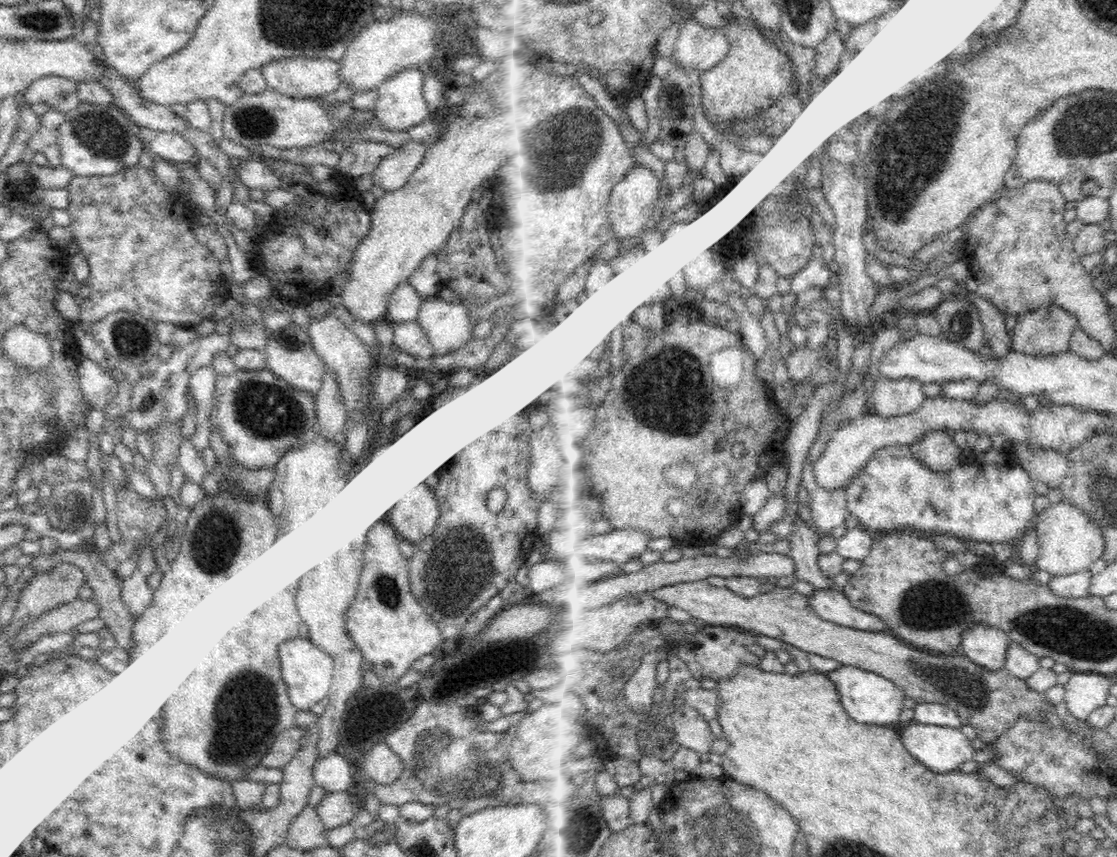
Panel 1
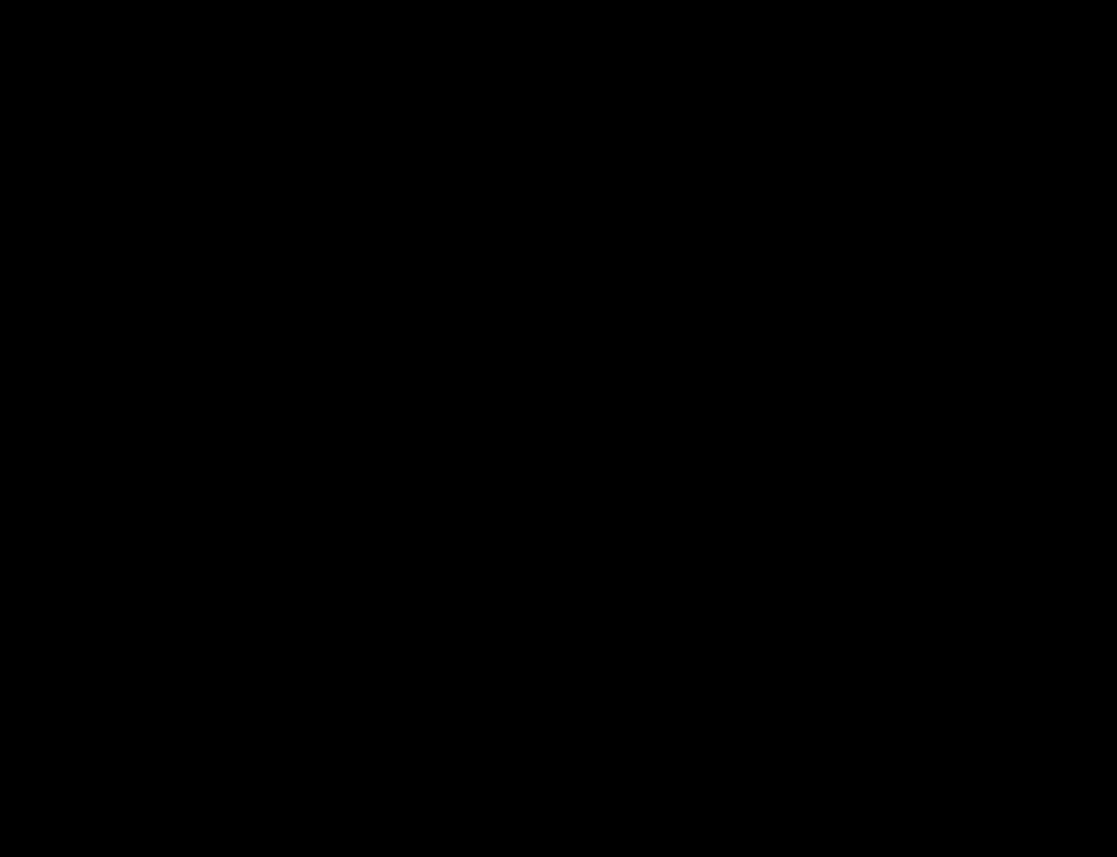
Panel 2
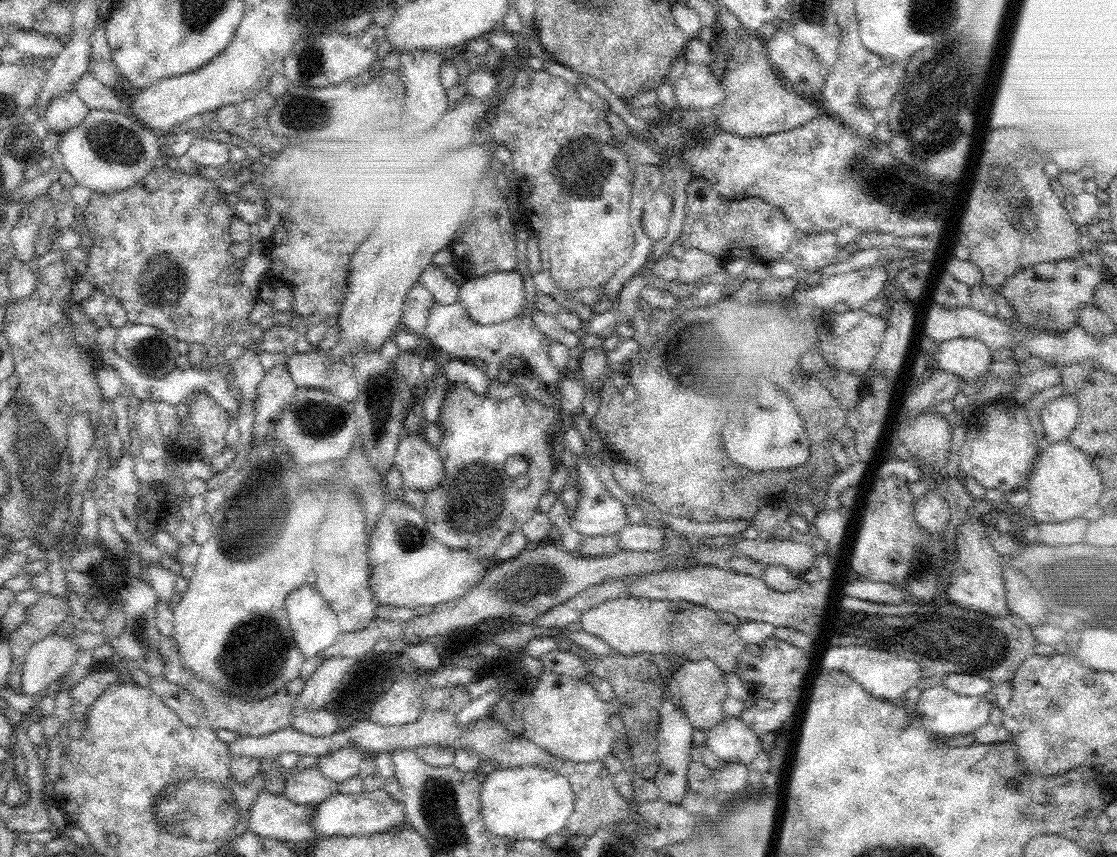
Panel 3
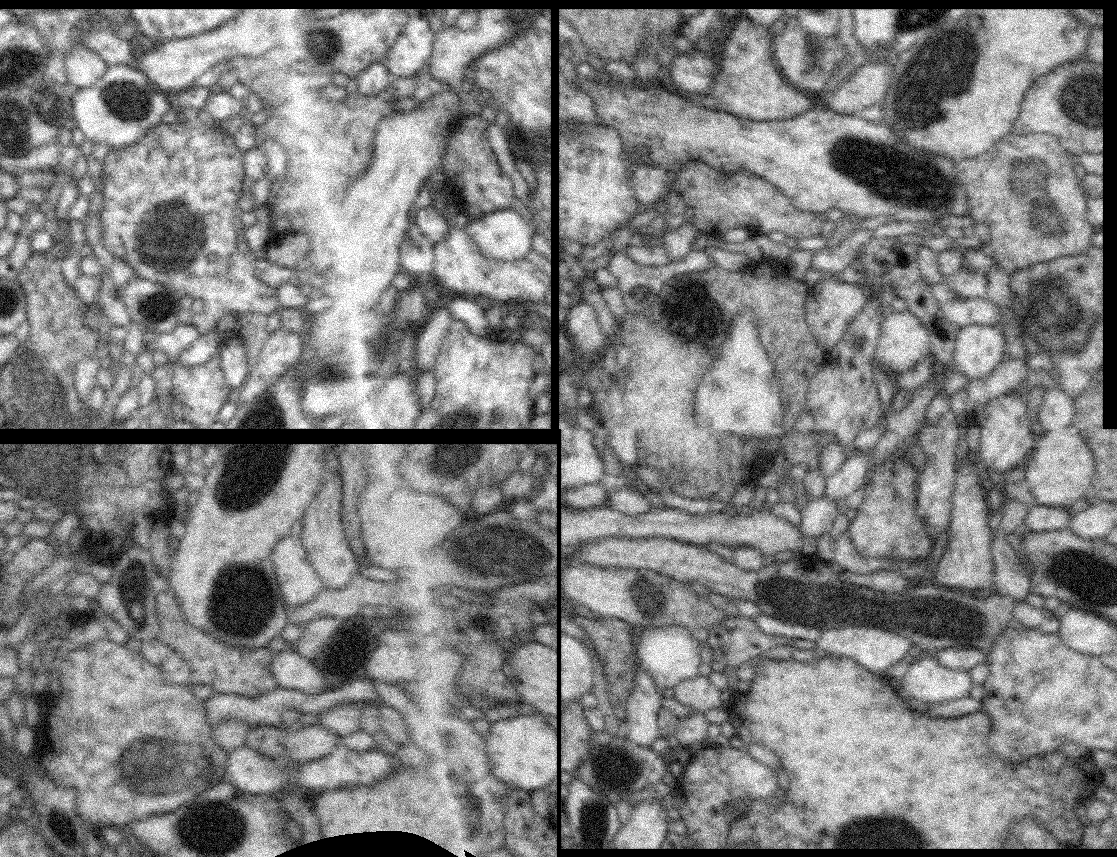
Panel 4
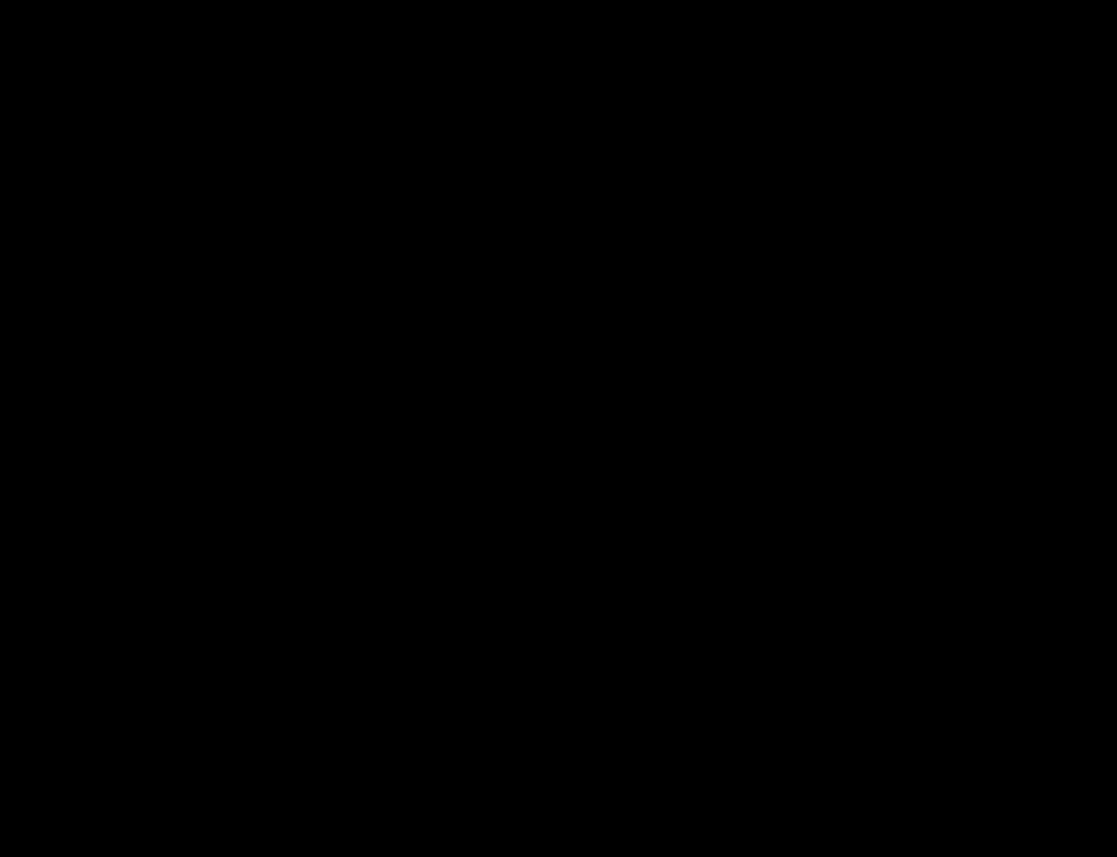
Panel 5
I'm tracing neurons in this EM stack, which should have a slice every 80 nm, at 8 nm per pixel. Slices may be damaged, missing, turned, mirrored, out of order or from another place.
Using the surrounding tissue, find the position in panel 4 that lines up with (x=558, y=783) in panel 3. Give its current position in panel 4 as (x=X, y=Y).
(x=547, y=743)

